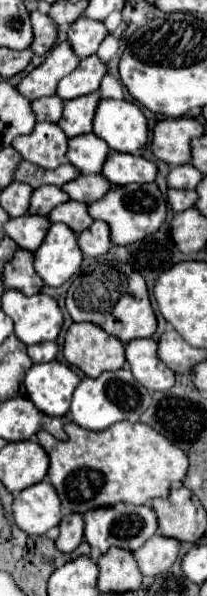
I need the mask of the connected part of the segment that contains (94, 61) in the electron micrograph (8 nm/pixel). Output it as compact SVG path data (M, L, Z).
M97 55L85 57L79 61L73 73L61 79L61 83L57 85L57 95L63 101L69 101L81 95L89 95L99 89L99 83L105 73L107 73L107 65Z

